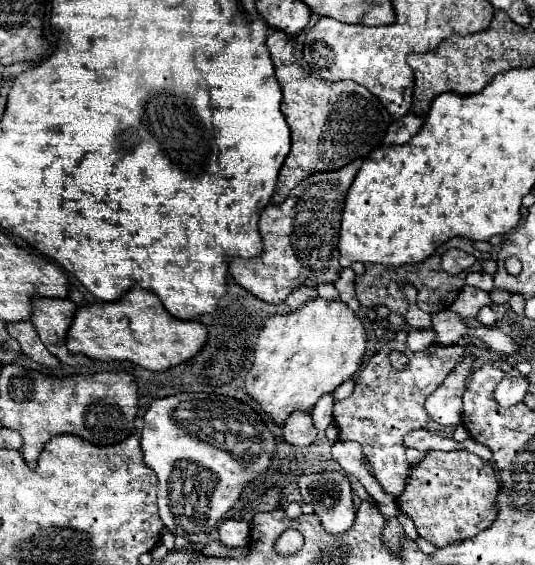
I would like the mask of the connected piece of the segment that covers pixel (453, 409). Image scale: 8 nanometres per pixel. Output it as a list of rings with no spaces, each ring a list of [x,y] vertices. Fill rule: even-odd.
[[[467,353],[443,385],[427,397],[425,411],[435,423],[443,427],[455,427],[461,423],[461,395],[465,391],[465,381],[473,371],[473,363],[475,359]]]

